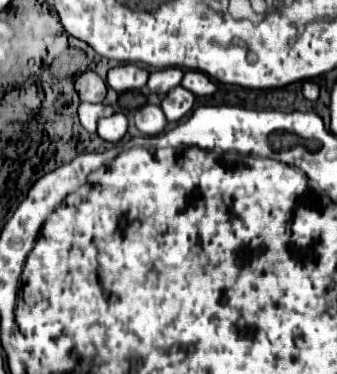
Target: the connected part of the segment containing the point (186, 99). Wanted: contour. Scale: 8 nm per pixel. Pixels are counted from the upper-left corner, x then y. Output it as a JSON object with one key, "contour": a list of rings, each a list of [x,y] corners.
{"contour":[[[182,85],[170,89],[162,99],[162,111],[168,121],[180,121],[190,113],[192,105],[194,105],[194,95]]]}

